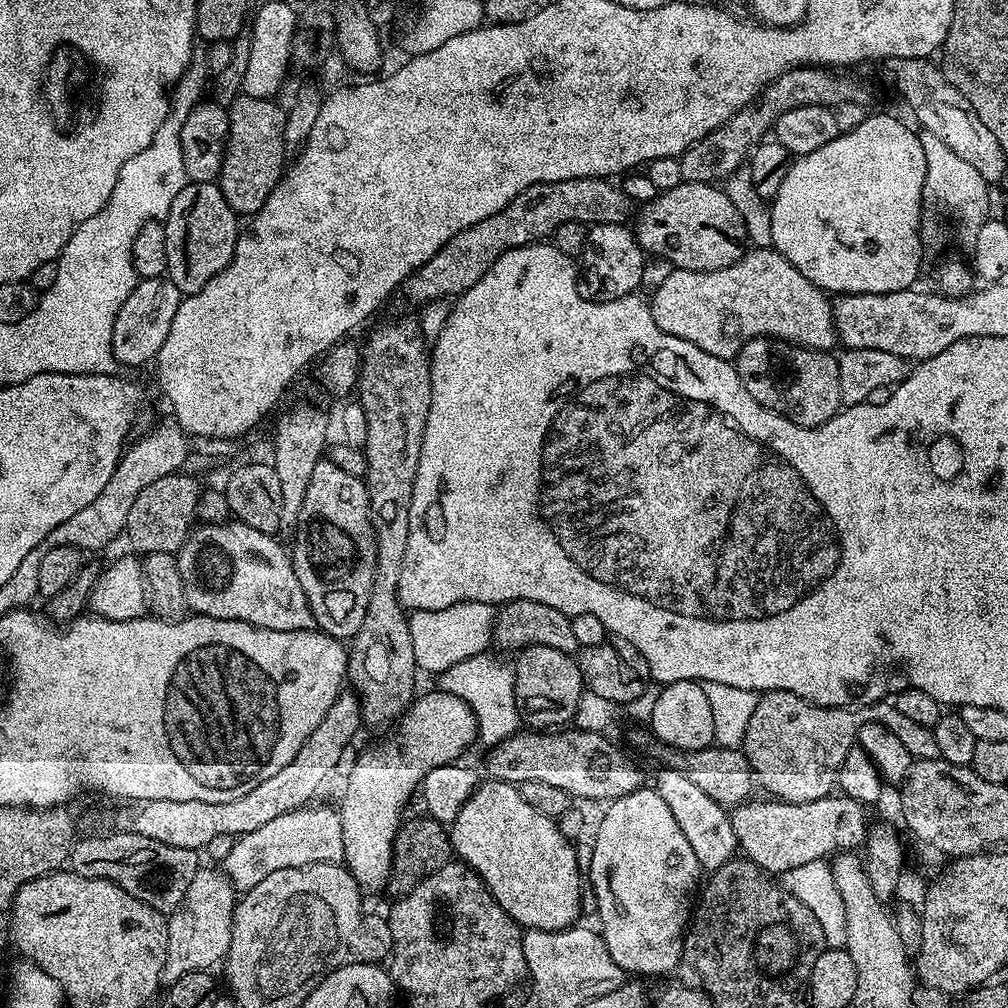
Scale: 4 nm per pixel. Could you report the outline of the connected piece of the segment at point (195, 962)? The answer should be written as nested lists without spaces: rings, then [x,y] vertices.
[[[212,866],[201,867],[200,871],[194,874],[194,882],[190,882],[189,888],[186,889],[186,898],[182,898],[180,905],[167,917],[166,966],[160,975],[161,985],[167,986],[178,982],[182,974],[215,969],[215,964],[217,967],[228,953],[232,933],[232,915],[236,913],[238,893],[223,871],[216,869],[215,872],[208,867]]]

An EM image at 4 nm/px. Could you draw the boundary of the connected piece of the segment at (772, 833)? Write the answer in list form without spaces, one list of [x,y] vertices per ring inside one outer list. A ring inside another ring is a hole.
[[[843,794],[823,796],[814,802],[802,802],[801,804],[787,804],[784,800],[775,798],[754,798],[736,805],[731,809],[730,819],[734,826],[734,834],[739,851],[747,860],[754,862],[764,872],[769,874],[781,874],[797,869],[806,862],[825,860],[841,853],[850,852],[860,847],[867,841],[870,831],[865,805],[852,800]]]

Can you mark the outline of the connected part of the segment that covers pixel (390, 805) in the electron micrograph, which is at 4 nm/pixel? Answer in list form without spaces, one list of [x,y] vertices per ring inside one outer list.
[[[433,690],[425,696],[417,695],[413,702],[405,709],[395,725],[396,737],[385,744],[376,744],[368,748],[352,764],[348,772],[348,785],[344,788],[344,797],[338,803],[338,811],[342,818],[342,846],[344,847],[343,865],[348,873],[358,881],[361,889],[376,892],[387,889],[390,870],[392,869],[392,851],[396,835],[400,833],[400,826],[405,819],[404,807],[412,795],[417,795],[423,785],[426,774],[443,764],[450,764],[461,759],[460,756],[478,740],[476,730],[476,715],[470,710],[462,698],[449,692]]]

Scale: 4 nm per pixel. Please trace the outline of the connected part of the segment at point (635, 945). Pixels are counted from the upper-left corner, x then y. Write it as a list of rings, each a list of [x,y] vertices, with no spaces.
[[[642,786],[637,792],[631,792],[622,798],[611,801],[605,808],[608,809],[605,810],[604,817],[600,820],[600,829],[596,832],[596,840],[591,841],[593,861],[586,869],[586,880],[587,883],[588,880],[592,883],[592,892],[596,895],[596,912],[600,915],[598,931],[604,938],[606,950],[610,954],[610,958],[614,958],[614,962],[618,962],[618,966],[625,974],[635,974],[640,978],[660,978],[668,974],[664,972],[675,973],[680,966],[684,933],[690,923],[690,913],[694,908],[694,897],[698,892],[696,879],[702,875],[698,858],[694,858],[694,850],[690,847],[690,841],[686,839],[686,834],[682,834],[678,822],[674,819],[674,814],[670,814],[670,806],[666,806],[666,802],[662,802],[662,798],[656,793],[655,787]]]

